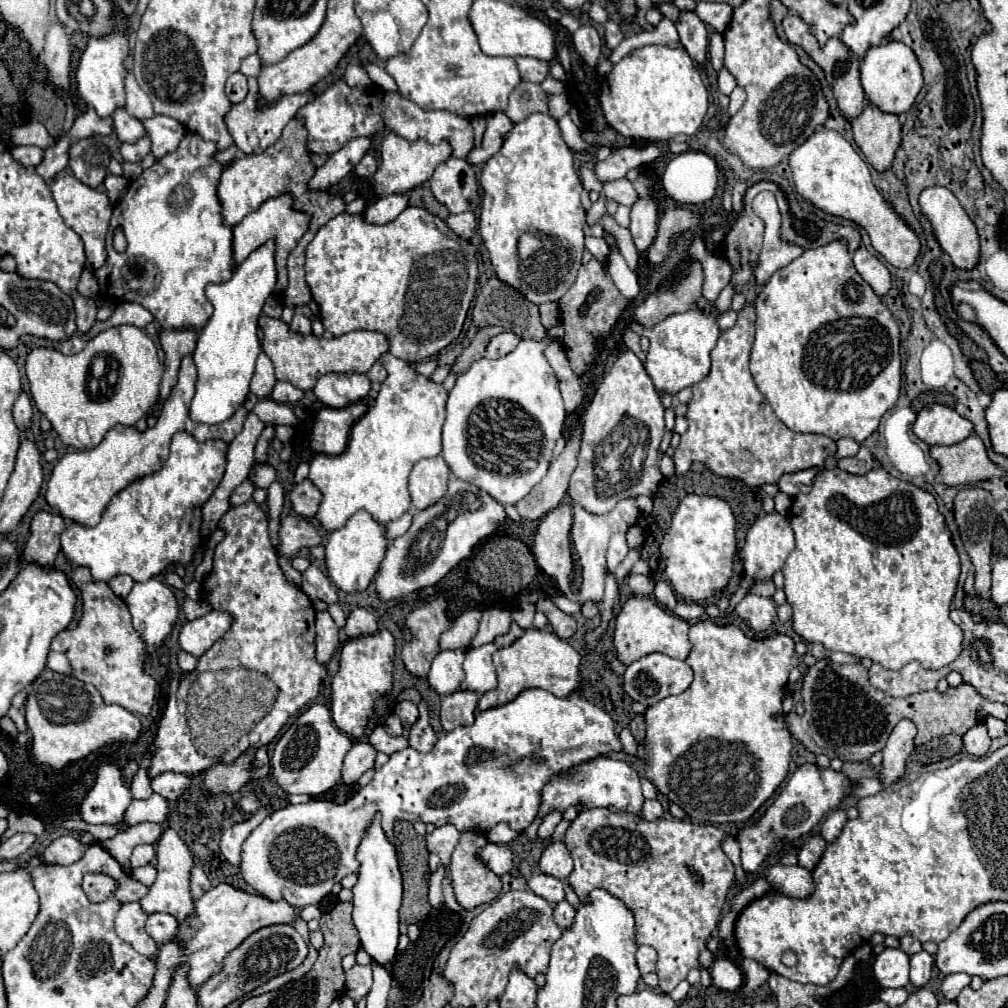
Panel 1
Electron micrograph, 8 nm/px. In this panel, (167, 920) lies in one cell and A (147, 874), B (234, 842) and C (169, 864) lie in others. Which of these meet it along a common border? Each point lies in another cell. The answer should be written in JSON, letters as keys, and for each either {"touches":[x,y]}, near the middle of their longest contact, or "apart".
{"A":"apart","B":"apart","C":{"touches":[168,914]}}

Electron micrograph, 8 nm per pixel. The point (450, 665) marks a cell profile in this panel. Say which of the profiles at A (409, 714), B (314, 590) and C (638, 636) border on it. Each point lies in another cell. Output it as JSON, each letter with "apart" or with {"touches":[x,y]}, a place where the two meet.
{"A":"apart","B":"apart","C":"apart"}

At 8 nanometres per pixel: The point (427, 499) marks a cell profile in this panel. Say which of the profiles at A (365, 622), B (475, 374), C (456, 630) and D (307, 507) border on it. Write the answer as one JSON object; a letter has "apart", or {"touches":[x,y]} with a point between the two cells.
{"A":"apart","B":{"touches":[446,463]},"C":"apart","D":"apart"}

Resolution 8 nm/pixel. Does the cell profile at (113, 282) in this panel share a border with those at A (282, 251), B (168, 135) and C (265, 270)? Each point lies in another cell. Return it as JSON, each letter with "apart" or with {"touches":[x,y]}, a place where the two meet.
{"A":{"touches":[232,247]},"B":{"touches":[175,148]},"C":{"touches":[209,300]}}

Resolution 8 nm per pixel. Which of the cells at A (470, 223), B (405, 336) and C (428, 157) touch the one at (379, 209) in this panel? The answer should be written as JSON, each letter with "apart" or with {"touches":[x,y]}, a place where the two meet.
{"A":"apart","B":{"touches":[380,224]},"C":{"touches":[392,194]}}

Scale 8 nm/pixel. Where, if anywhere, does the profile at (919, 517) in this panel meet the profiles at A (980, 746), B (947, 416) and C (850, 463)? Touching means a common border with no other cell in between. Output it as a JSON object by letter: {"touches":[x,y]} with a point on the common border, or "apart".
{"A":"apart","B":"apart","C":{"touches":[851,472]}}

